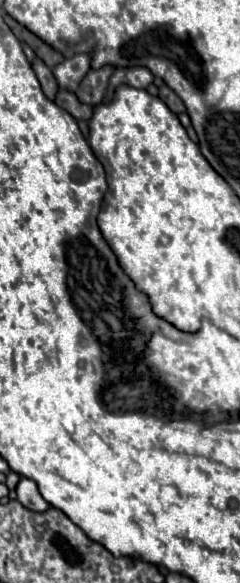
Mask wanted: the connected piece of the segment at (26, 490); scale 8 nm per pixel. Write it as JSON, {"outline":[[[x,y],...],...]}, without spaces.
{"outline":[[[30,478],[20,480],[20,484],[16,486],[16,494],[20,504],[24,504],[26,508],[32,508],[32,512],[46,512],[50,508],[50,504],[40,496],[36,482],[32,482]]]}

